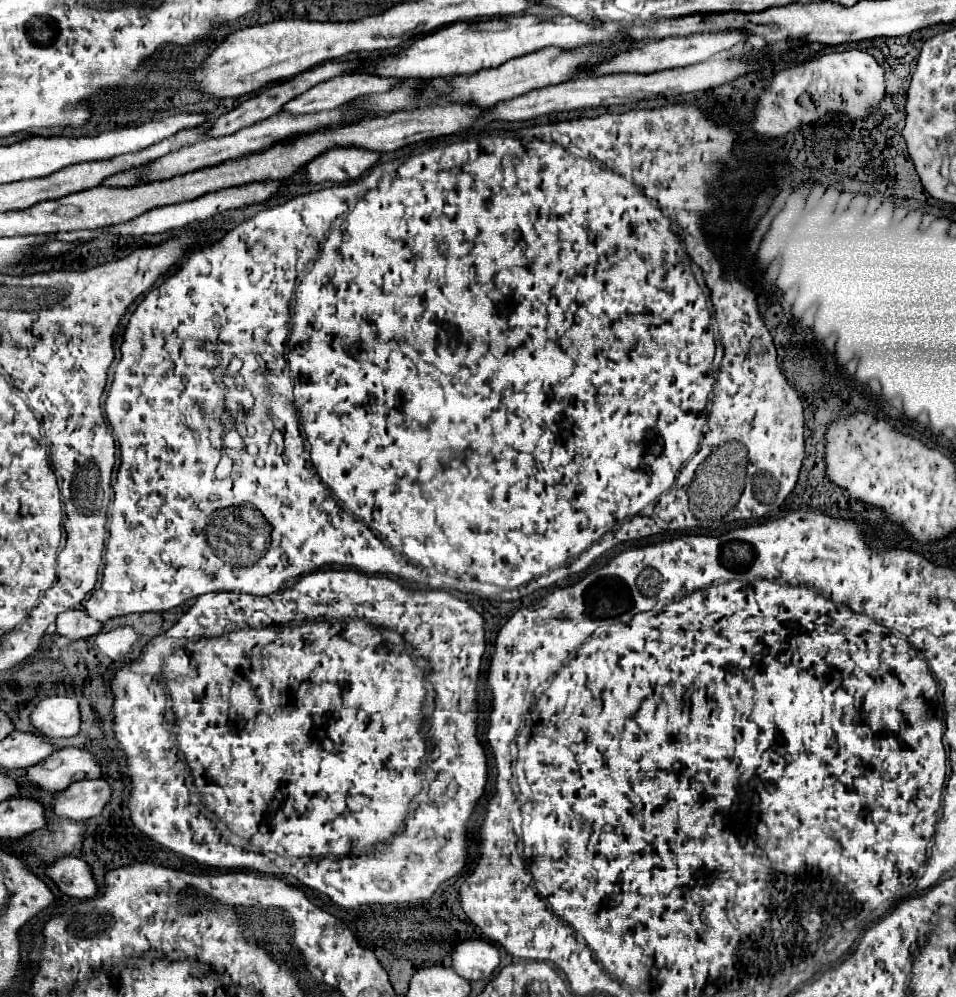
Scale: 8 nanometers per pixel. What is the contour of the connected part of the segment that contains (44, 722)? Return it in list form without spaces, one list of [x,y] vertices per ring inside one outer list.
[[[73,696],[43,698],[31,714],[35,728],[47,738],[67,738],[79,732],[81,712]]]

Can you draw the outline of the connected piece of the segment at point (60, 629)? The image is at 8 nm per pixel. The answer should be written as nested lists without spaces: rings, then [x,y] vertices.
[[[65,610],[63,614],[57,616],[57,634],[67,636],[71,640],[79,640],[79,638],[89,638],[95,636],[103,630],[105,624],[97,624],[95,620],[91,620],[91,616],[85,610]]]

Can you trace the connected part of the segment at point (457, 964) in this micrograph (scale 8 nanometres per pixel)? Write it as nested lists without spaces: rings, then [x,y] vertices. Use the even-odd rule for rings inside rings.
[[[463,940],[451,954],[453,970],[465,980],[489,978],[499,966],[499,952],[487,940]]]

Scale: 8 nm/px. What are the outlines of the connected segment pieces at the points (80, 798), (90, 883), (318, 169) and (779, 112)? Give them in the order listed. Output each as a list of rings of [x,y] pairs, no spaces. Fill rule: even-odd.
[[[81,780],[73,782],[67,790],[63,790],[53,808],[59,816],[67,816],[71,820],[89,820],[99,816],[103,808],[109,804],[113,788],[107,780]]]
[[[75,856],[61,858],[47,868],[57,888],[73,898],[93,898],[97,894],[97,882],[93,878],[91,866]]]
[[[333,148],[307,164],[305,172],[309,182],[349,182],[361,178],[377,160],[377,152],[361,148]]]
[[[861,50],[817,54],[805,62],[799,62],[795,66],[781,70],[773,78],[773,84],[759,96],[757,114],[751,122],[751,126],[753,126],[753,130],[757,130],[759,134],[765,134],[765,136],[783,136],[789,130],[815,122],[817,116],[821,116],[825,112],[845,112],[851,120],[865,120],[881,106],[883,100],[885,100],[885,70],[871,54],[861,52]]]

